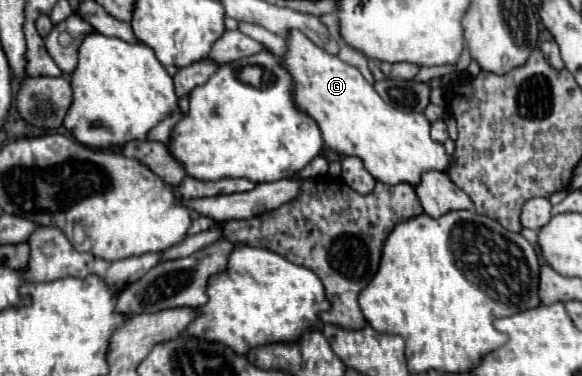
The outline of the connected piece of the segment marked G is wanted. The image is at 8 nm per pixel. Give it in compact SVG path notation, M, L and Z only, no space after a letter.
M293 31L287 39L289 49L283 57L285 67L291 71L295 79L295 101L301 111L311 115L323 133L323 141L329 149L341 153L341 155L355 155L365 163L365 169L381 183L397 185L397 183L409 183L419 185L423 173L427 171L447 171L451 167L451 155L445 151L443 143L437 143L429 135L431 123L423 113L403 113L385 103L379 93L373 89L371 83L351 65L343 63L337 55L329 55L321 47L317 47L313 41L309 41L301 31Z

